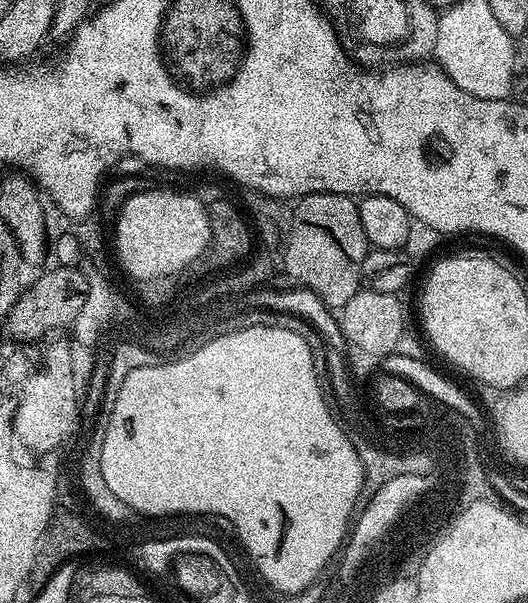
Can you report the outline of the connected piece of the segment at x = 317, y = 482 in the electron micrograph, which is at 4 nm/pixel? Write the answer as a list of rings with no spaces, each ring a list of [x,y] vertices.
[[[255,327],[254,329],[242,329],[241,331],[227,330],[224,336],[212,339],[209,343],[202,345],[196,352],[192,352],[182,359],[168,363],[156,363],[153,367],[134,369],[128,374],[126,381],[122,381],[122,385],[115,388],[114,395],[116,395],[116,400],[113,401],[112,412],[108,415],[108,428],[103,428],[102,431],[104,437],[102,449],[100,450],[102,477],[106,481],[106,485],[110,485],[110,493],[114,493],[114,497],[118,497],[125,505],[132,507],[133,510],[145,517],[153,517],[152,515],[175,517],[181,513],[187,513],[189,516],[220,515],[221,518],[226,518],[227,521],[230,521],[230,525],[233,526],[235,538],[237,540],[244,539],[244,551],[246,554],[252,555],[250,563],[254,566],[259,565],[264,571],[264,575],[269,575],[273,583],[284,587],[308,584],[314,569],[320,567],[320,562],[326,557],[320,549],[335,549],[336,538],[344,532],[344,513],[340,513],[338,503],[340,503],[340,499],[344,499],[344,493],[352,493],[352,487],[358,487],[358,467],[360,467],[360,463],[352,463],[352,447],[344,447],[344,443],[336,443],[336,431],[328,431],[328,415],[320,415],[320,395],[314,389],[317,381],[316,370],[312,364],[312,356],[306,341],[302,341],[296,333],[290,333],[290,329],[270,329],[269,327]]]

